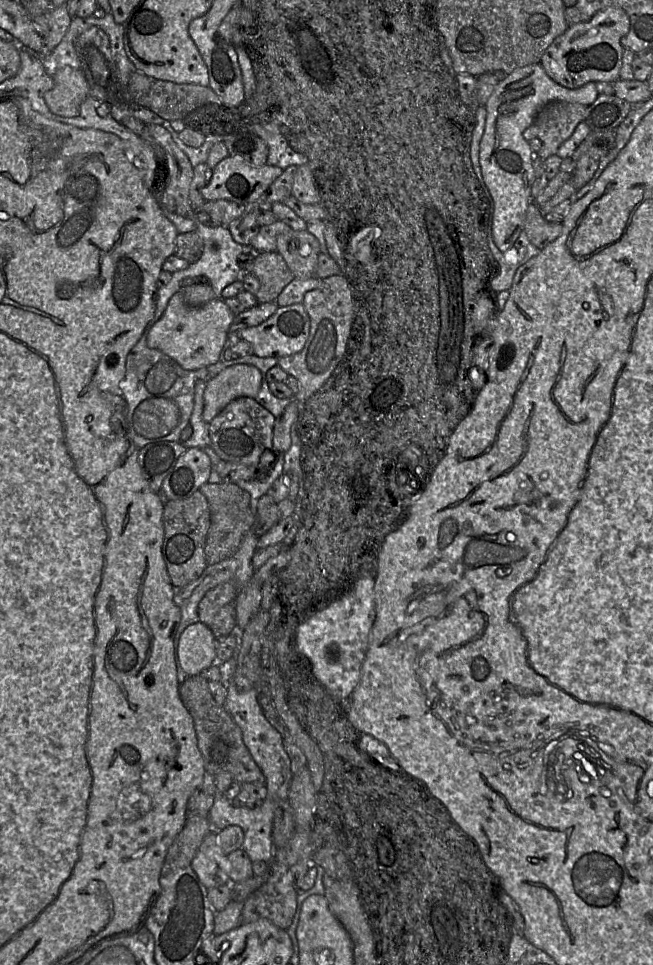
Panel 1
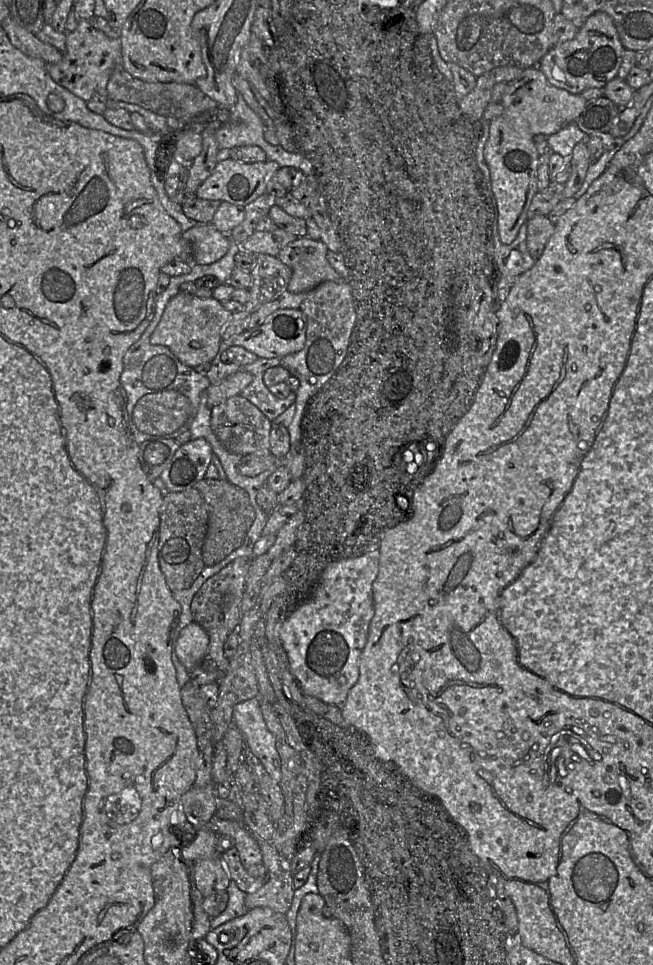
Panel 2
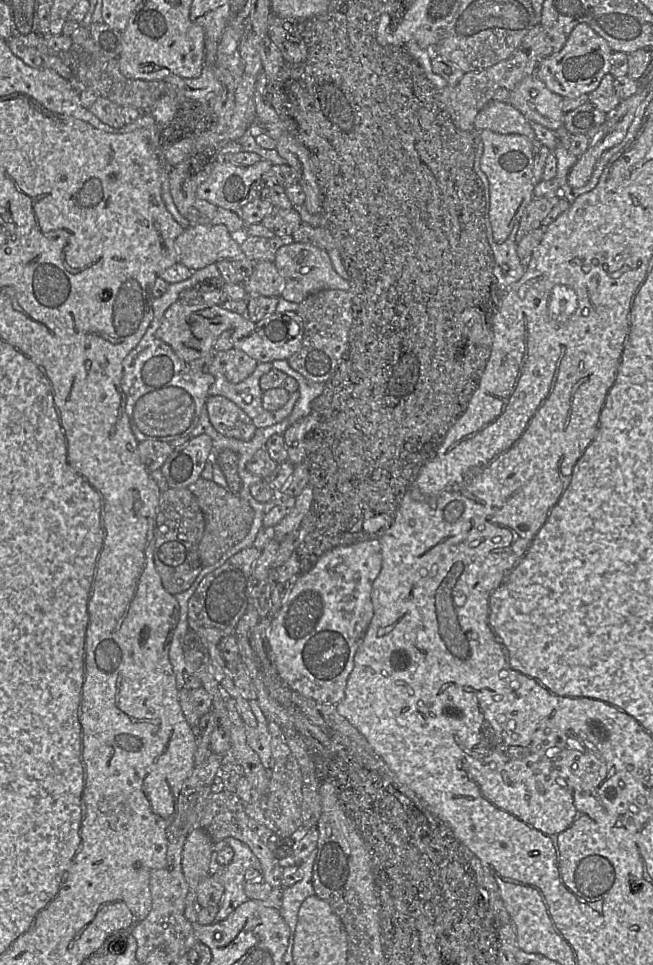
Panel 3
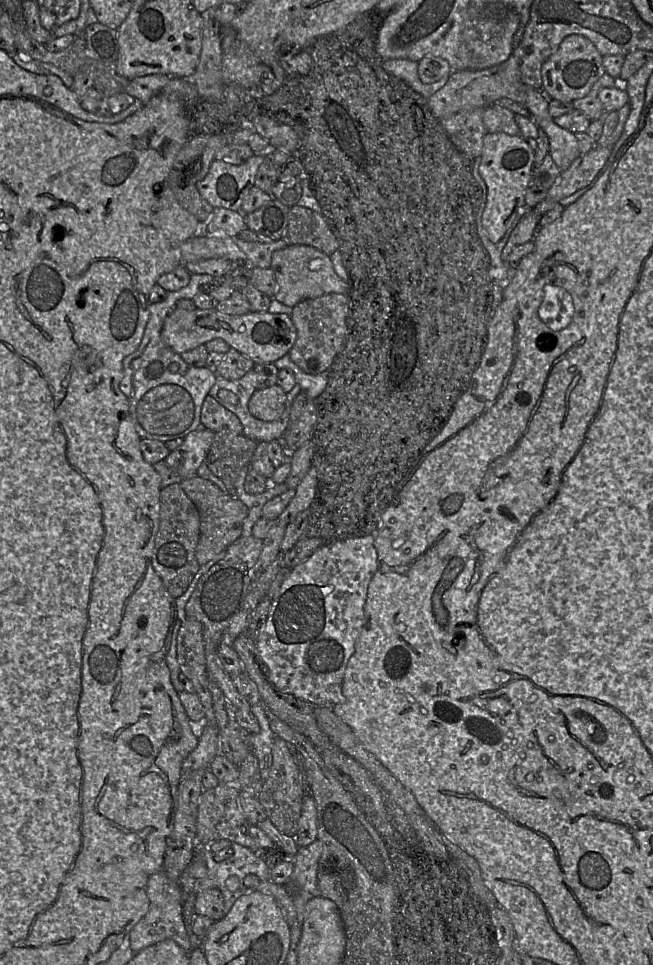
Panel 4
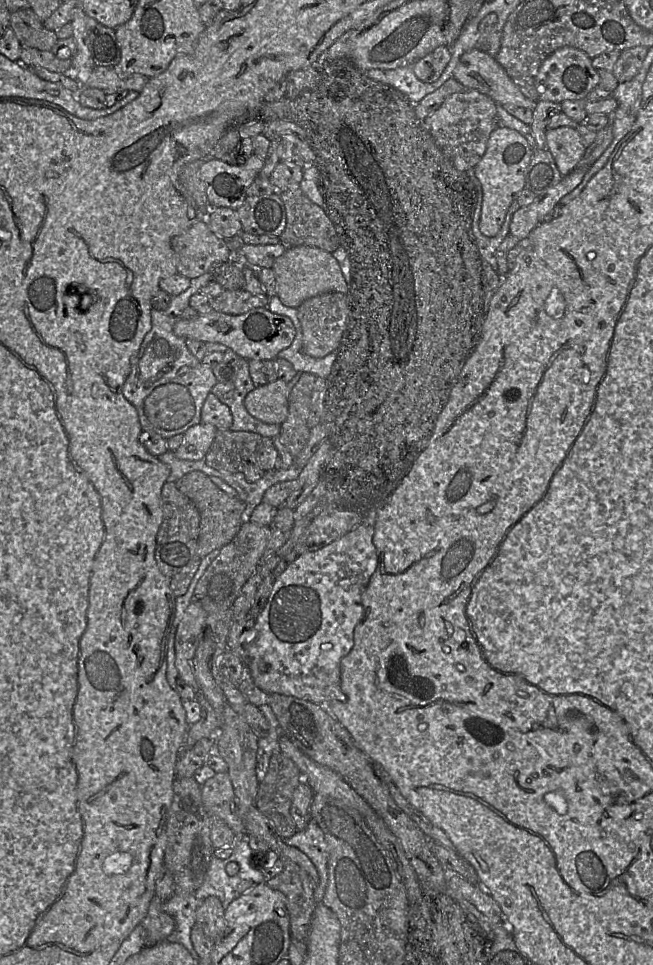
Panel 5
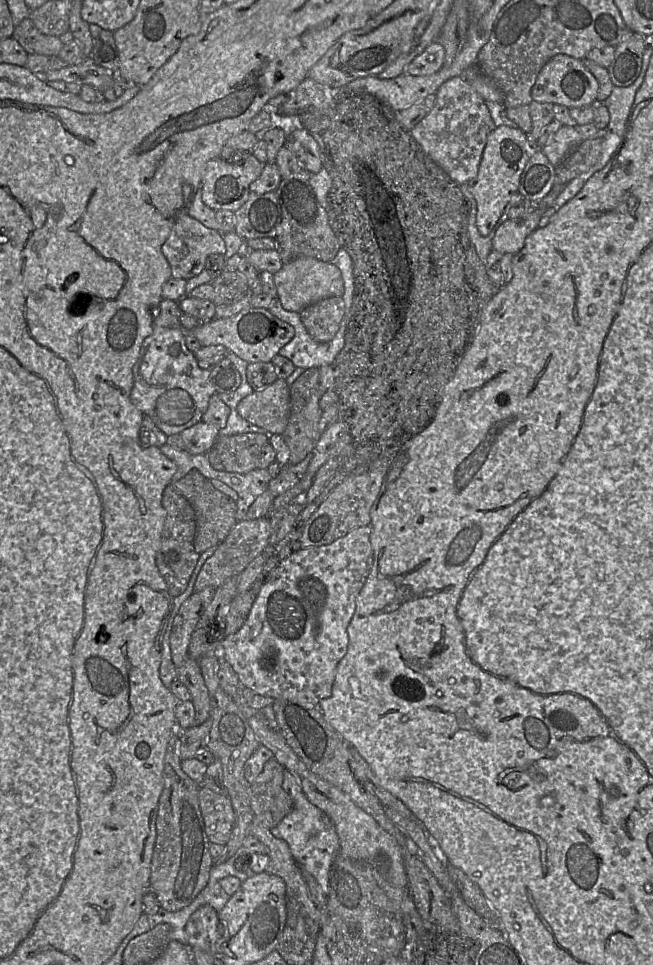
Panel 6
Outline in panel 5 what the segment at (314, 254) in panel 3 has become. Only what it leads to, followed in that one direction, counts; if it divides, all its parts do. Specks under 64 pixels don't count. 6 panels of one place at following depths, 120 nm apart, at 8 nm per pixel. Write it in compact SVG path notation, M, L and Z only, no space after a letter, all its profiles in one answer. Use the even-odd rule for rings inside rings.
M298 246L287 249L278 257L272 270L276 279L276 296L290 308L298 308L306 300L325 293L347 295L348 284L333 255L316 247Z

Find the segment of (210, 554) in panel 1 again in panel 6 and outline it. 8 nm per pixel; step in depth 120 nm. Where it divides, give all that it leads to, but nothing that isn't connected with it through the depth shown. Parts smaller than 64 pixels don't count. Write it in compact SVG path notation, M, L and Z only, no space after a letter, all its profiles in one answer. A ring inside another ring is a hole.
M193 469L183 478L171 483L174 490L183 496L191 504L196 516L196 534L194 539L195 551L202 554L207 549L224 541L233 526L238 522L236 519L237 503L223 492L217 490L211 480Z

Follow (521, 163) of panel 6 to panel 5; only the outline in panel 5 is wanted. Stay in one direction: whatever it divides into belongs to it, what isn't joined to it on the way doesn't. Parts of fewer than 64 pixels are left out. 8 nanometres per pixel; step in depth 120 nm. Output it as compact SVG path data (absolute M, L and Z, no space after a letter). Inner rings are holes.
M497 126L487 142L485 154L473 169L483 192L480 216L480 231L486 237L494 237L501 230L507 213L523 189L526 173L534 149L530 147L524 135L504 126Z

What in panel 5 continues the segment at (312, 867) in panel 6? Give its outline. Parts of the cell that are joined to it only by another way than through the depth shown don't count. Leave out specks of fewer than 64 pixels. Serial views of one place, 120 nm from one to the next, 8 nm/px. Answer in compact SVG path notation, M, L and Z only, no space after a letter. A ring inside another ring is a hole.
M311 819L307 827L297 831L293 836L283 839L284 843L299 849L315 866L319 883L314 889L313 895L316 903L324 897L328 882L328 844L324 833L315 820Z

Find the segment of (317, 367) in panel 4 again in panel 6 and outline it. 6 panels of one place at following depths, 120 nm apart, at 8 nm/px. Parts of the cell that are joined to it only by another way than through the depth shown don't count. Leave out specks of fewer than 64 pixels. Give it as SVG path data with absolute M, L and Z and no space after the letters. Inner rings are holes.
M327 297L304 308L300 317L308 334L317 342L331 341L345 314L342 297Z

